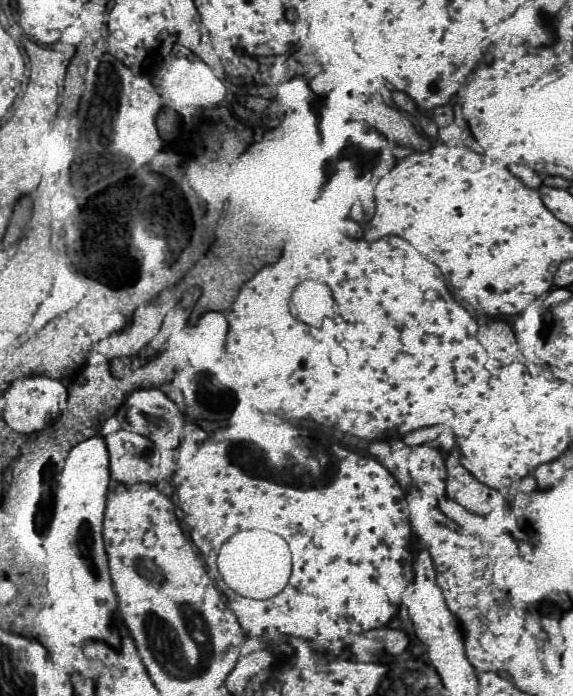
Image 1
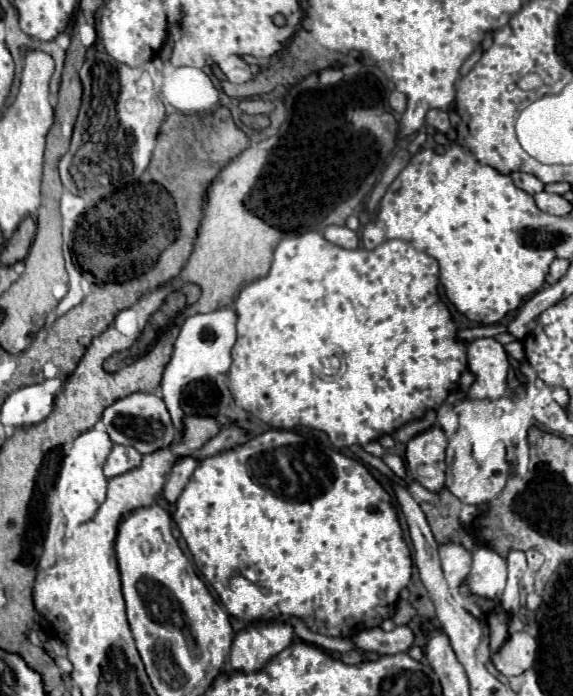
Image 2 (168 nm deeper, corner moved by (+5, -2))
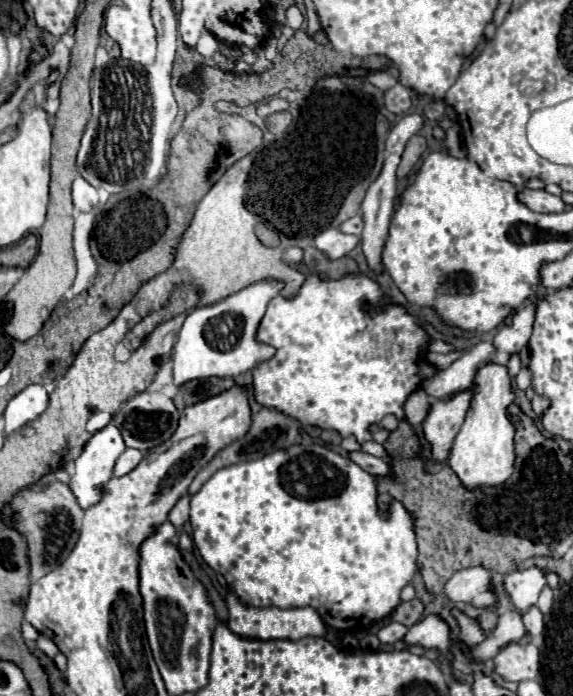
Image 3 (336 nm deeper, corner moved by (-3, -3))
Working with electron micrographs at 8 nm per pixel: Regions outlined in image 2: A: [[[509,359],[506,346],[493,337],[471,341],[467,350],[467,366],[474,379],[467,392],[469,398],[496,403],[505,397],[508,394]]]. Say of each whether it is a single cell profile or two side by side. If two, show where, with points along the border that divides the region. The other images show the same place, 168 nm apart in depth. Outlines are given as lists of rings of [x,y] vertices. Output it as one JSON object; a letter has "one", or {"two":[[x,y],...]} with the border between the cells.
{"A":"one"}

